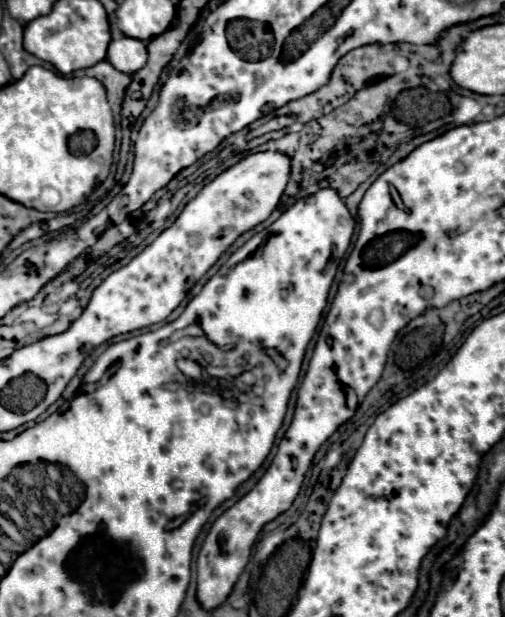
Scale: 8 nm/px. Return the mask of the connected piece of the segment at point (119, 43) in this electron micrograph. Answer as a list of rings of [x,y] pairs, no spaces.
[[[120,37],[110,43],[106,59],[122,73],[132,75],[146,65],[146,45],[132,37]]]

